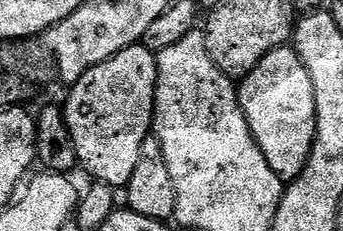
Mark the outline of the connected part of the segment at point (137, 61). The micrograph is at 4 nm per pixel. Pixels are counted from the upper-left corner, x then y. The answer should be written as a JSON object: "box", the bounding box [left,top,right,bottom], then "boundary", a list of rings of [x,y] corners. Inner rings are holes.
{"box":[64,42,158,190],"boundary":[[[139,42],[120,50],[120,54],[108,58],[108,62],[92,66],[88,74],[81,76],[69,89],[70,97],[64,103],[66,124],[70,127],[79,165],[83,169],[86,167],[97,183],[122,190],[132,178],[132,170],[136,170],[136,162],[140,162],[140,146],[152,132],[154,91],[157,85],[158,57]]]}

